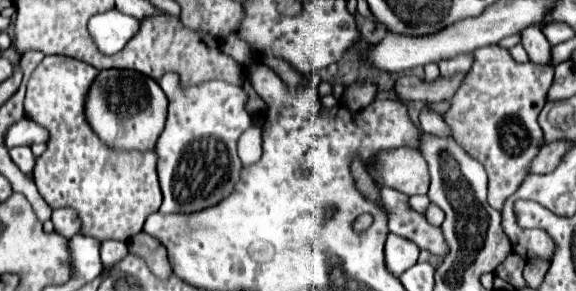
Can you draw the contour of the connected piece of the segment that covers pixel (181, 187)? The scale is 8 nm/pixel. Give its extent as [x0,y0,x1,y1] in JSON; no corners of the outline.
[156,73,252,211]

